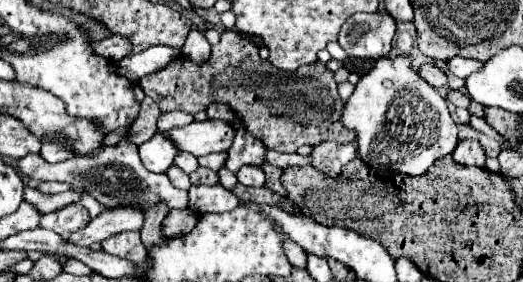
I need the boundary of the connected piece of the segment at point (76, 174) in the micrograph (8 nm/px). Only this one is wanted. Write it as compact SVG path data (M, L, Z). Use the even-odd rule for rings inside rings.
M123 137L117 145L105 147L99 153L91 157L73 157L61 163L47 163L41 155L27 155L21 159L19 169L21 177L37 179L37 181L63 181L71 187L71 191L77 193L89 193L93 199L97 199L103 207L139 207L141 211L147 211L151 205L163 201L167 205L167 211L171 209L187 209L189 207L189 195L183 189L177 189L169 183L167 175L155 175L147 171L139 159L137 145L131 143L127 137Z

